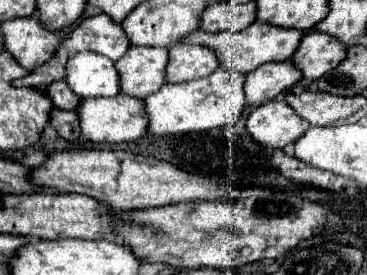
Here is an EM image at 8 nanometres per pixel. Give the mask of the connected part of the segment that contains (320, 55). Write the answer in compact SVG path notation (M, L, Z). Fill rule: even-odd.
M309 31L293 55L293 63L303 71L307 79L319 79L329 69L335 69L347 53L347 45L341 45L335 37Z

